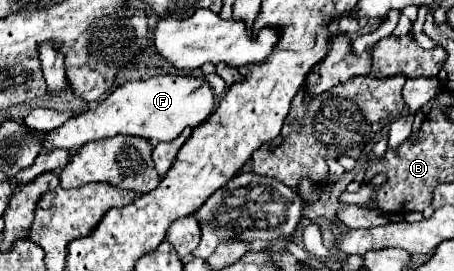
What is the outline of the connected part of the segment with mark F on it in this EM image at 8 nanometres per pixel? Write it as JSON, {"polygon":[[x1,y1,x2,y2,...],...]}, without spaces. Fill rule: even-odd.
{"polygon":[[167,73,167,75,149,77,145,81,129,81,129,83,119,85,117,89,113,89,113,93,105,101,101,101,95,109,89,109,89,111,81,113,79,117,73,117,67,123,63,123,59,129,49,131,47,135,51,135,51,139,47,139,47,147,43,147,43,151,55,149,55,147,61,147,61,149,79,149,81,145,85,145,89,141,109,139,109,137,113,137,117,133,145,137,145,139,155,141,155,143,159,143,159,141,171,141,185,127,197,127,197,125,201,125,213,111,215,111,215,101,213,101,211,85,205,79,201,79,201,77]]}

